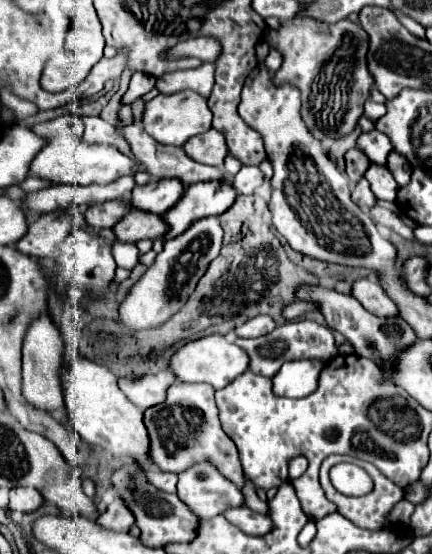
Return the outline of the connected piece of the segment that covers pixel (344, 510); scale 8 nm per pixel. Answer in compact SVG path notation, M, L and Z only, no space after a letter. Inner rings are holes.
M333 455L333 457L327 457L327 459L323 461L323 465L321 465L321 487L323 487L325 495L327 495L327 499L337 505L339 513L341 513L343 517L347 517L349 521L353 521L355 525L359 525L361 529L381 529L381 527L383 527L383 529L393 529L393 527L387 523L385 515L389 513L389 509L393 507L393 503L397 503L397 501L403 499L403 491L401 491L397 485L393 485L387 477L383 477L371 463L361 461L361 459L355 459L355 457L349 457L349 455ZM337 463L355 463L355 465L359 465L361 469L365 469L365 471L369 473L369 477L373 479L373 491L367 493L367 495L363 495L363 497L347 497L347 495L339 493L339 491L331 485L331 481L329 481L329 469L331 469L333 465L337 465Z

